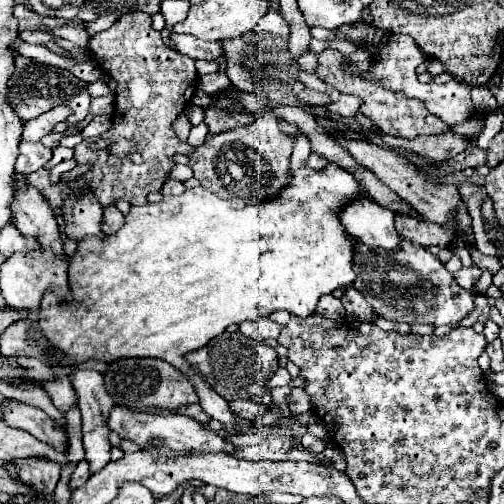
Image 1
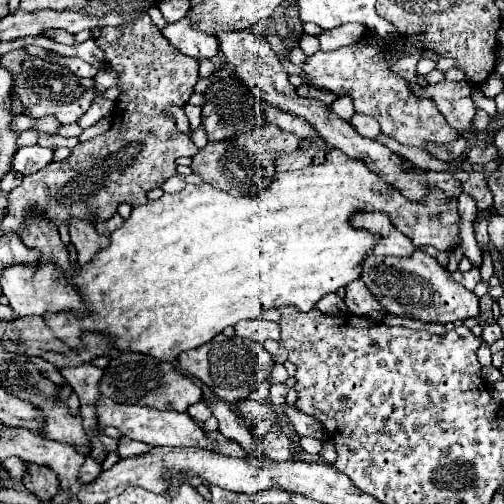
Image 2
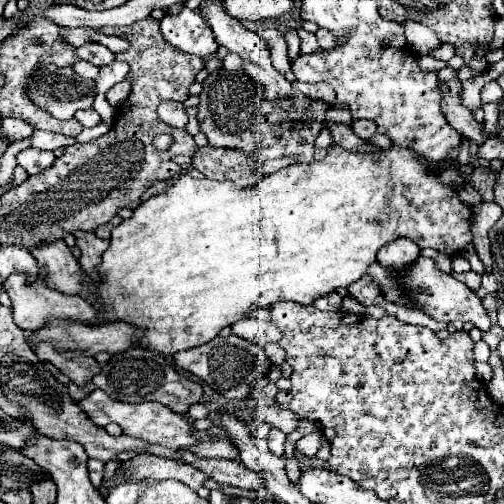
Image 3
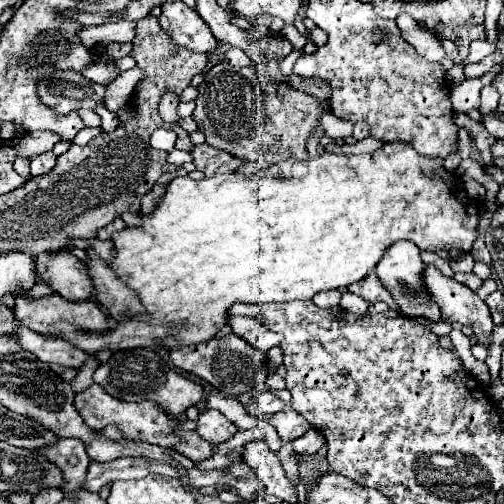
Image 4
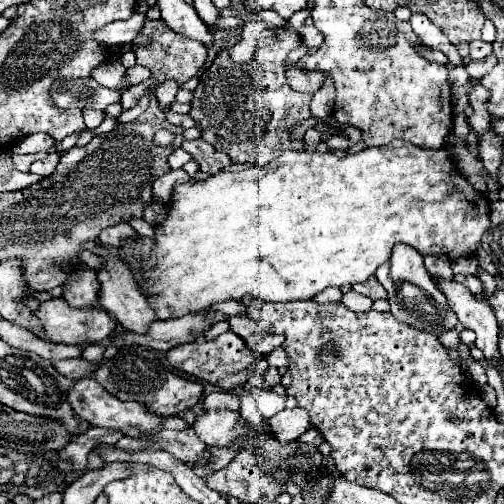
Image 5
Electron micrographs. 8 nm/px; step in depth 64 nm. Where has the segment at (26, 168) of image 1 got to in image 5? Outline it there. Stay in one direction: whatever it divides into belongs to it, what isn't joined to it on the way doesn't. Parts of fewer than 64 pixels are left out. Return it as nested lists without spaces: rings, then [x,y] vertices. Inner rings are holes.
[[[52,152],[52,154],[48,154],[44,160],[32,162],[30,172],[32,172],[32,174],[40,174],[40,176],[50,176],[52,170],[58,166],[58,160],[60,160],[60,154],[58,154],[58,152]]]

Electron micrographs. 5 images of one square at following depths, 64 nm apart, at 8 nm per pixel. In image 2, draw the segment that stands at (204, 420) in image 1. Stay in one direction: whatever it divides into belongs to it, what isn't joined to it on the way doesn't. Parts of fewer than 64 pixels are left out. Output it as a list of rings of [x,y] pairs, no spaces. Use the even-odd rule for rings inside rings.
[[[196,402],[196,404],[192,404],[190,408],[188,408],[188,414],[196,420],[196,422],[204,422],[204,420],[208,420],[210,418],[210,408],[208,408],[208,404],[206,402]]]

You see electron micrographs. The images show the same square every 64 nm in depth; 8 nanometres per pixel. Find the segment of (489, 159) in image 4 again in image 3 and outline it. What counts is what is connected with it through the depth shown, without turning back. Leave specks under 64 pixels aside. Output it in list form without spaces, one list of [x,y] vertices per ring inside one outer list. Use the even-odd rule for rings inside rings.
[[[442,82],[440,90],[442,90],[442,110],[448,118],[448,122],[452,124],[452,128],[456,128],[458,132],[462,132],[466,138],[470,138],[476,144],[484,144],[488,140],[488,134],[484,132],[482,124],[474,120],[472,112],[460,104],[460,82]]]

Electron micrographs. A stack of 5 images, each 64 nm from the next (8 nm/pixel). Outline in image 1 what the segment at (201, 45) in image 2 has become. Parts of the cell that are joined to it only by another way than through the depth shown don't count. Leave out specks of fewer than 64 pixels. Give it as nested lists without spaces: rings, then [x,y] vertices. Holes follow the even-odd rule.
[[[170,32],[170,40],[180,54],[190,56],[194,60],[216,60],[218,56],[222,56],[220,42],[204,42],[204,40],[196,40],[196,36],[176,34],[176,32]]]

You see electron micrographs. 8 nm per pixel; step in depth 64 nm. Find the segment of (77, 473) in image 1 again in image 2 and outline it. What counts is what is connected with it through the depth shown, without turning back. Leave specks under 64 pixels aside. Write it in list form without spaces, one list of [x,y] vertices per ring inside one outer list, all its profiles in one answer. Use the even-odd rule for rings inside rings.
[[[88,456],[80,470],[80,480],[94,482],[100,476],[100,472],[102,472],[102,464],[98,464],[98,460],[92,460],[92,456]]]

